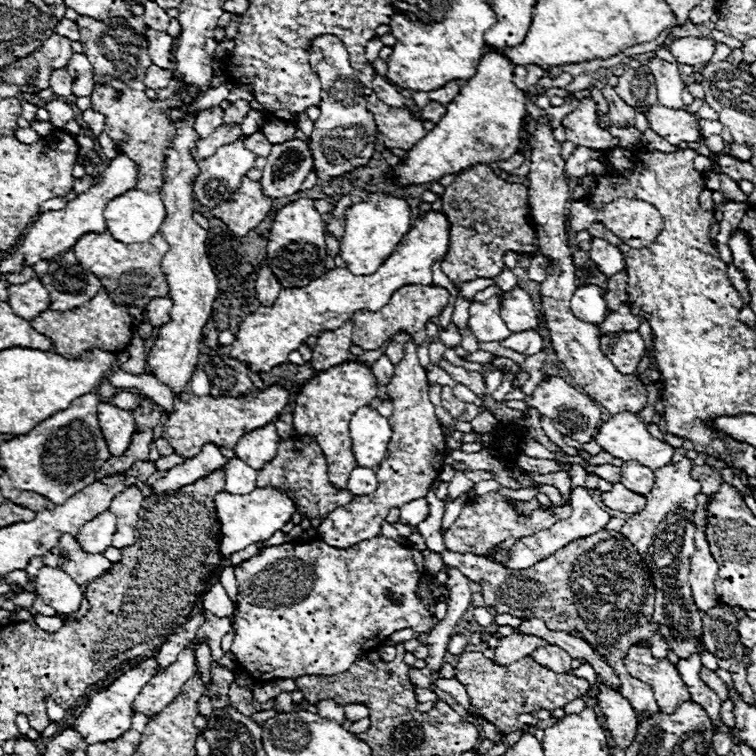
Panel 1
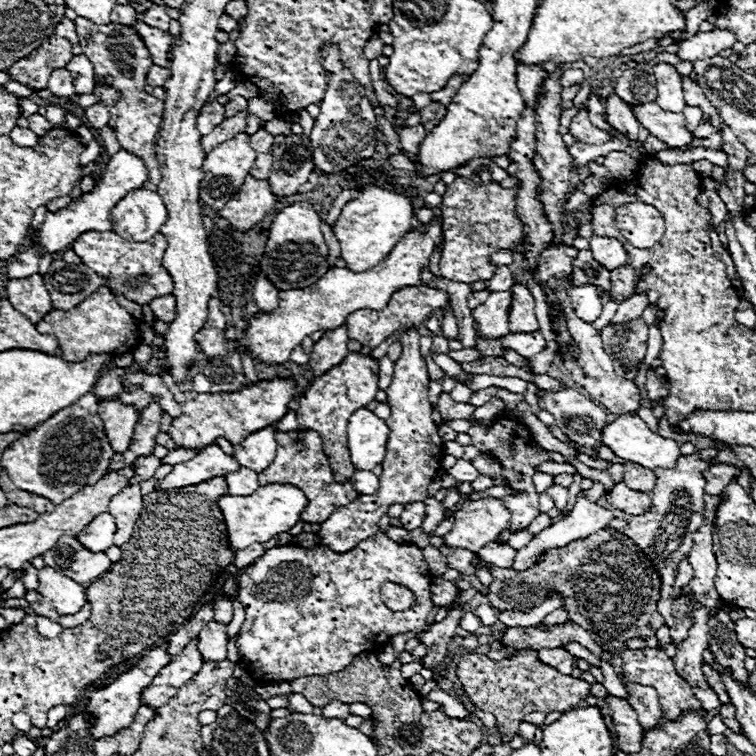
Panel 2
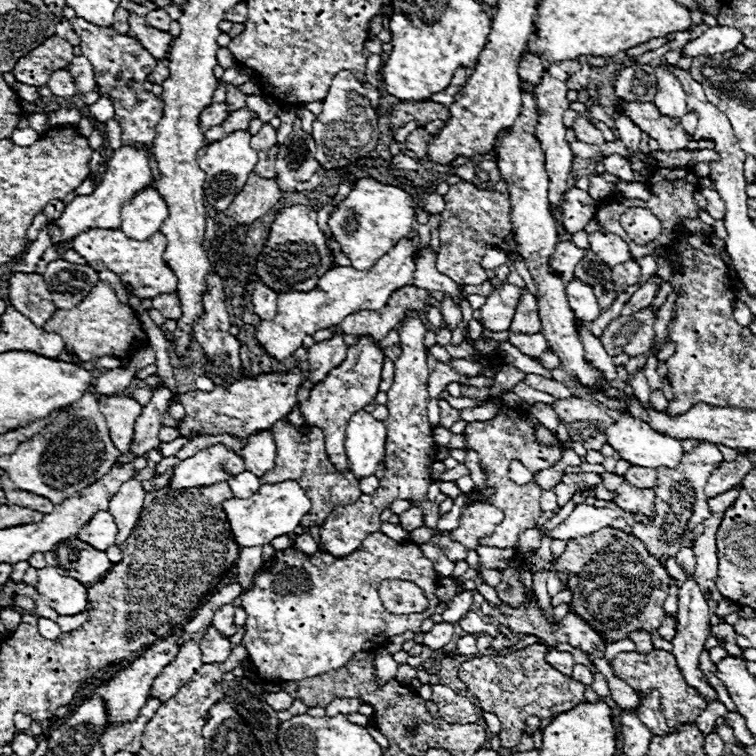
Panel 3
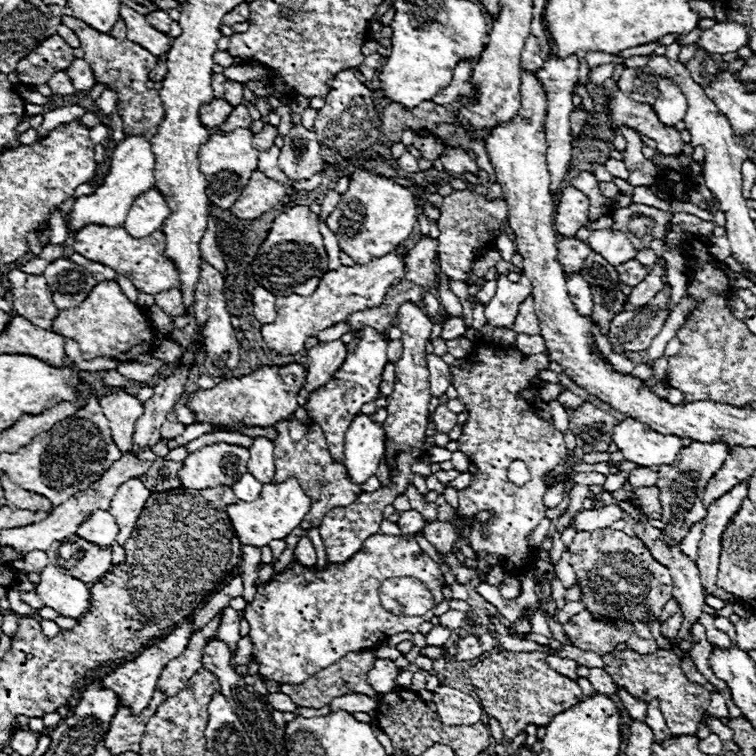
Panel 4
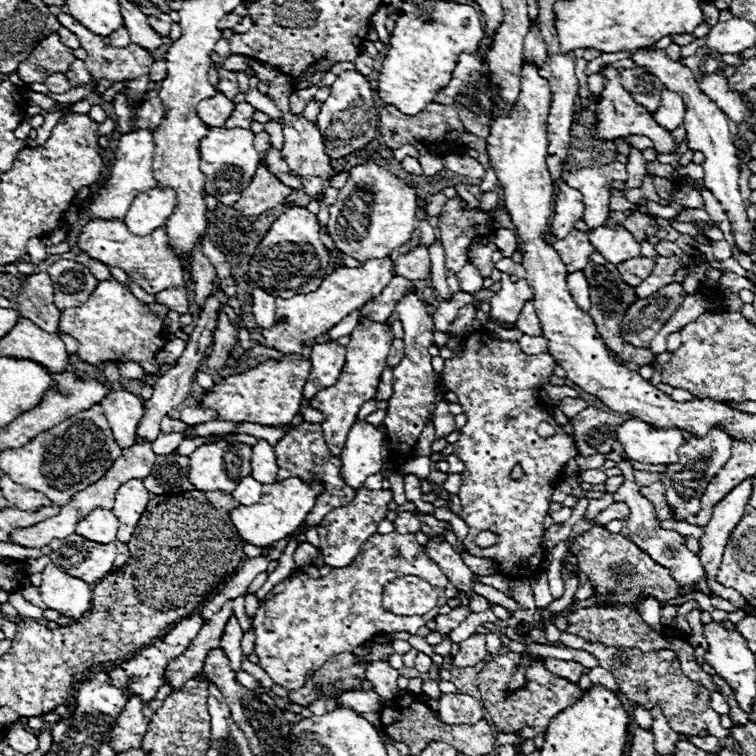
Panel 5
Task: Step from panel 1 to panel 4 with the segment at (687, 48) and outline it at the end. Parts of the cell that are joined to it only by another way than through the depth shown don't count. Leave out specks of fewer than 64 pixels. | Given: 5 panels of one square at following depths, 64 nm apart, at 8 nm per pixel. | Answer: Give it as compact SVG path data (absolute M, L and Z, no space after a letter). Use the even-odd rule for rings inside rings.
M716 22L710 30L704 30L700 40L696 42L696 50L704 50L710 54L726 54L736 52L740 46L748 44L748 32L744 26L734 22Z

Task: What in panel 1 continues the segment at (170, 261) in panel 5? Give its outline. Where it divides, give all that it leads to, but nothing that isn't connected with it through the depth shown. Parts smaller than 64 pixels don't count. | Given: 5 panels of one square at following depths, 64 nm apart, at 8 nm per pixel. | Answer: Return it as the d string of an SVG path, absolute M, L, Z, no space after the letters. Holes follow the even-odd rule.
M94 234L80 236L80 244L72 248L80 266L88 268L102 284L106 294L112 298L116 306L138 306L146 308L150 300L168 296L168 282L160 270L160 262L168 252L168 242L162 234L152 236L152 240L144 244L120 244L110 234Z

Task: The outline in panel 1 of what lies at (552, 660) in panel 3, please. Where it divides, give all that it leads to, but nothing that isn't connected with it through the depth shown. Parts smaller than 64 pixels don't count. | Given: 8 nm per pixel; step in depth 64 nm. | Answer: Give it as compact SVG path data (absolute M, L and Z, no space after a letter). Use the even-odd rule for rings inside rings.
M552 644L534 650L530 656L532 656L540 666L550 668L550 670L554 670L554 672L568 672L568 670L572 668L572 656L570 656L566 650L562 650L562 648L558 648L558 646L552 646Z

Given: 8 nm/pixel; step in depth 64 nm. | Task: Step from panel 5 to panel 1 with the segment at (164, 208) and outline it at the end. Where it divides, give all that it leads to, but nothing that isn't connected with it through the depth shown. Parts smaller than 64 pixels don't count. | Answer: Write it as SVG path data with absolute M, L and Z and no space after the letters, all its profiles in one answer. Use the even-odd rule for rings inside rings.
M132 188L112 200L104 210L108 234L122 244L148 242L166 218L160 192Z

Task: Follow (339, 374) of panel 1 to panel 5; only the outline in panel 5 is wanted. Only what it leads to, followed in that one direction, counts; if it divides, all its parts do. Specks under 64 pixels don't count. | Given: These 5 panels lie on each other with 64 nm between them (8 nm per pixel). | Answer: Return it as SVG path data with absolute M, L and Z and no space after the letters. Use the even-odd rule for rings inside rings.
M370 320L360 322L350 336L352 336L352 340L346 346L348 356L346 356L346 364L340 372L340 378L336 380L334 386L328 386L328 388L320 390L310 400L310 408L318 410L324 416L322 430L324 430L324 436L326 436L326 444L328 444L328 450L332 452L332 456L338 456L338 458L342 454L348 430L356 422L356 414L358 414L360 406L364 402L372 400L376 390L378 390L380 374L386 368L388 350L390 350L390 344L394 340L394 336L390 332L390 324L372 324Z

